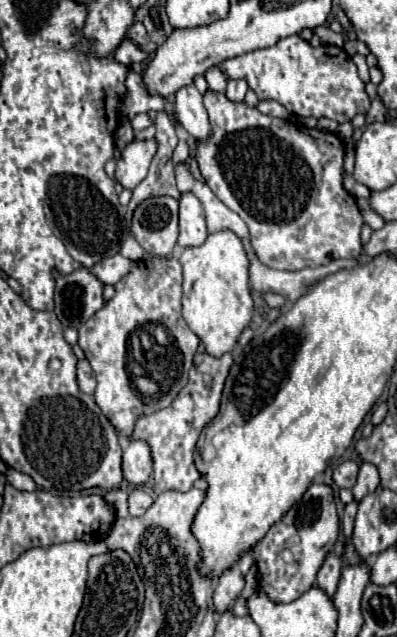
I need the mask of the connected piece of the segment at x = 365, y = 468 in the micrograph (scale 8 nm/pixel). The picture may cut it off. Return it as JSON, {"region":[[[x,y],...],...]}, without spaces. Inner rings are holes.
{"region":[[[360,463],[358,483],[352,487],[354,501],[356,501],[356,503],[360,503],[360,499],[362,499],[362,497],[366,497],[368,493],[374,493],[378,485],[380,485],[378,469],[376,469],[372,463]]]}

